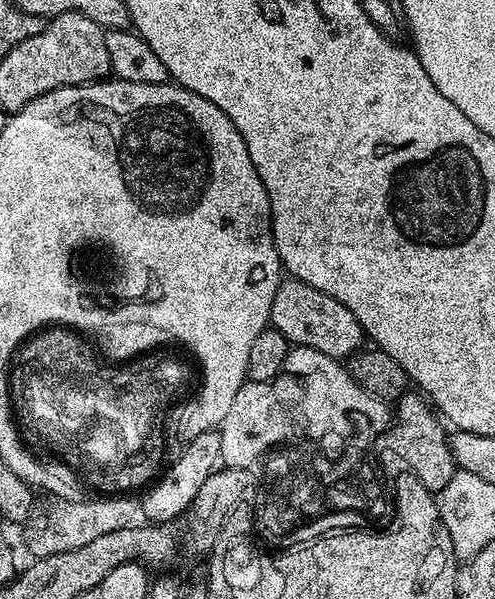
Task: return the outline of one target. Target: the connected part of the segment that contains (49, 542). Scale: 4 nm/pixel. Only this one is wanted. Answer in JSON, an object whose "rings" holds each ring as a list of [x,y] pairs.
{"rings":[[[47,494],[36,499],[35,505],[31,507],[31,513],[25,527],[22,529],[23,540],[32,553],[32,557],[48,556],[49,554],[65,554],[65,550],[77,550],[77,546],[85,546],[93,542],[101,534],[110,534],[113,530],[129,530],[130,528],[141,528],[148,523],[147,515],[142,503],[138,499],[127,494],[111,494],[106,498],[84,498],[81,502],[68,502],[66,498],[57,498]]]}

